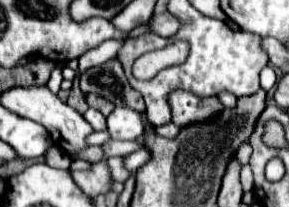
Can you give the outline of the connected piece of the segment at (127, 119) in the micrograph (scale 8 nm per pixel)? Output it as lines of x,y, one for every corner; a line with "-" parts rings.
114,108
106,120
108,132
116,140
136,140
144,132
142,114
130,108

